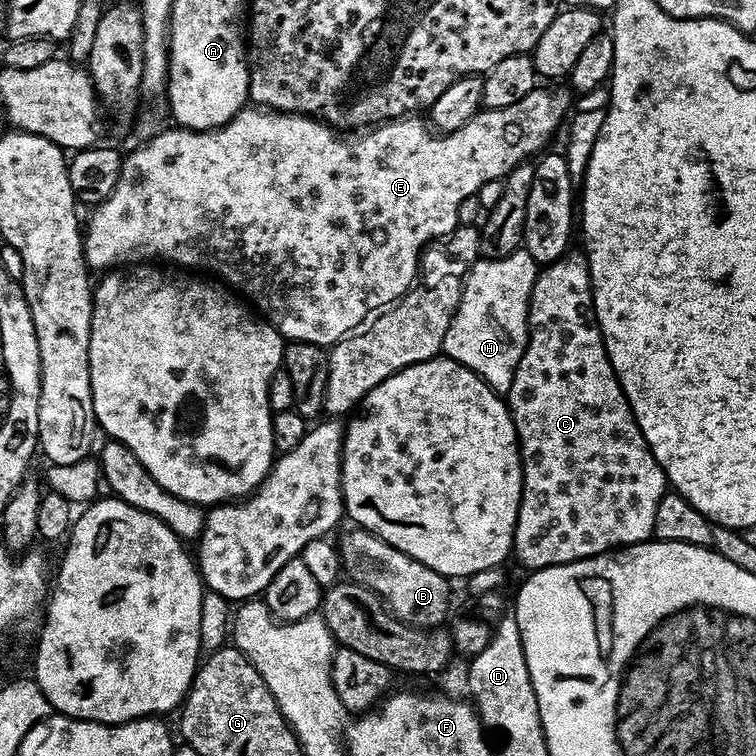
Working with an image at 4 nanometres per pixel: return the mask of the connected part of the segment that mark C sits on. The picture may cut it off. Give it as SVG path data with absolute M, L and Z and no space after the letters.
M565 254L552 264L543 265L536 273L534 290L530 294L528 303L528 345L514 370L514 382L506 394L508 412L512 416L516 431L516 441L520 443L520 464L524 468L518 518L512 539L512 552L528 567L528 570L569 564L591 556L602 556L605 552L619 550L629 544L643 544L653 539L654 514L658 511L658 502L664 497L666 491L662 466L648 449L646 438L634 418L630 402L606 354L604 339L596 321L596 307L592 301L592 279L588 273L587 259L583 255L572 255Z

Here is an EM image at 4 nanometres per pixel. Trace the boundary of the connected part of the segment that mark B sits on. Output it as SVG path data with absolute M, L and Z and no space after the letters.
M359 526L351 530L353 532L338 540L338 559L351 583L362 584L379 594L389 612L403 624L429 629L443 625L449 619L448 603L452 600L448 593L449 577L438 574L438 570L430 570L430 566L410 558L410 554L390 546L372 532L365 532Z

